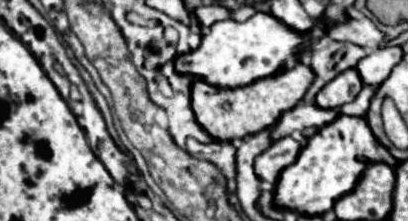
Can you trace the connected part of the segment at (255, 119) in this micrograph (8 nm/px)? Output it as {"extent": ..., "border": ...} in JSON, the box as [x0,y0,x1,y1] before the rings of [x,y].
{"extent":[191,63,313,141],"border":[[[297,63],[291,69],[237,89],[217,89],[203,79],[195,79],[191,89],[191,107],[195,111],[197,121],[203,125],[203,129],[207,129],[211,137],[219,141],[233,141],[237,137],[253,135],[275,125],[287,109],[293,109],[303,99],[313,79],[313,69],[303,63]]]}

